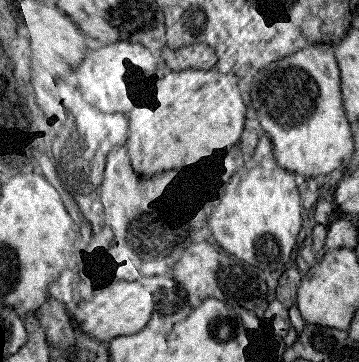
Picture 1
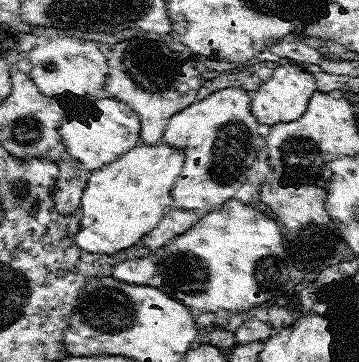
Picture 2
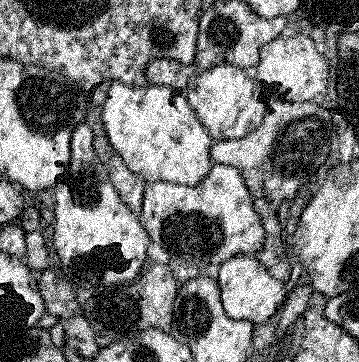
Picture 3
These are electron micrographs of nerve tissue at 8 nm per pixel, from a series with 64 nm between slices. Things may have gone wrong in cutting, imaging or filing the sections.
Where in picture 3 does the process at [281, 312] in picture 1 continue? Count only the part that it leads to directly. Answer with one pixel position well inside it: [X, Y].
[79, 336]

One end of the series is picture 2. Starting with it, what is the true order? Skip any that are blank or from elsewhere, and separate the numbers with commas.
2, 3, 1

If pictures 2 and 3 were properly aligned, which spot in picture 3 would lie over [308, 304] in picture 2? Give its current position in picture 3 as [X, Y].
[50, 304]

